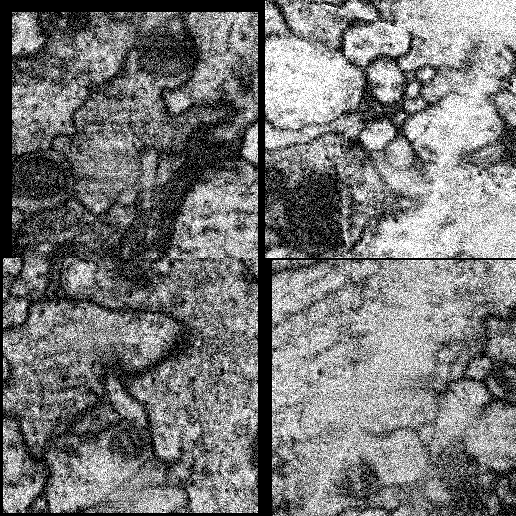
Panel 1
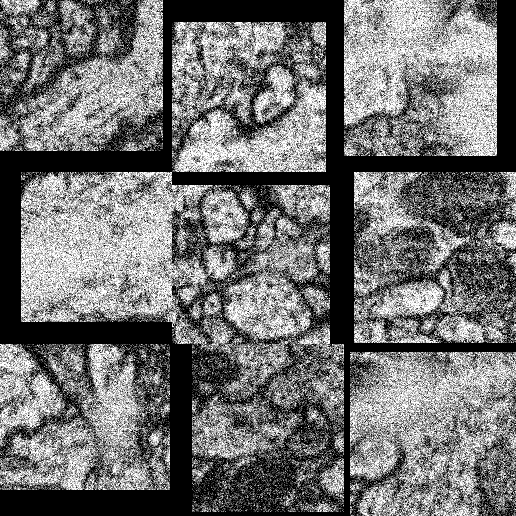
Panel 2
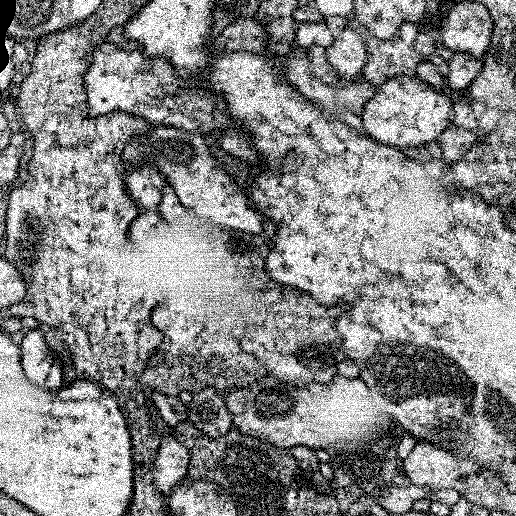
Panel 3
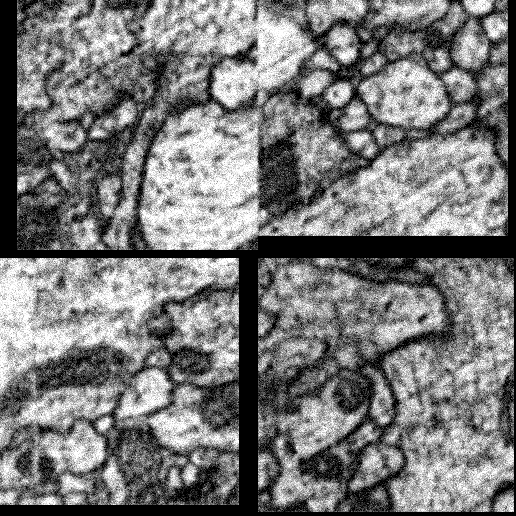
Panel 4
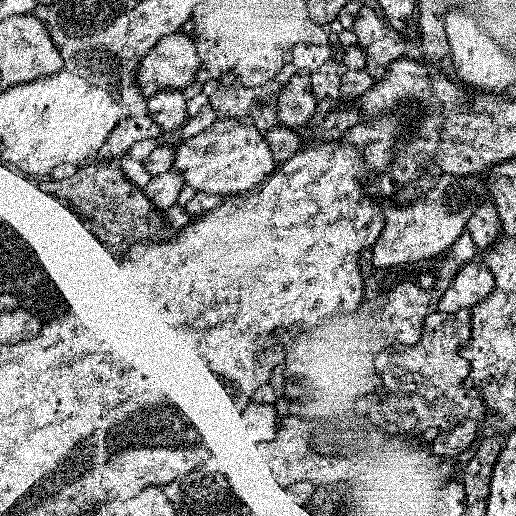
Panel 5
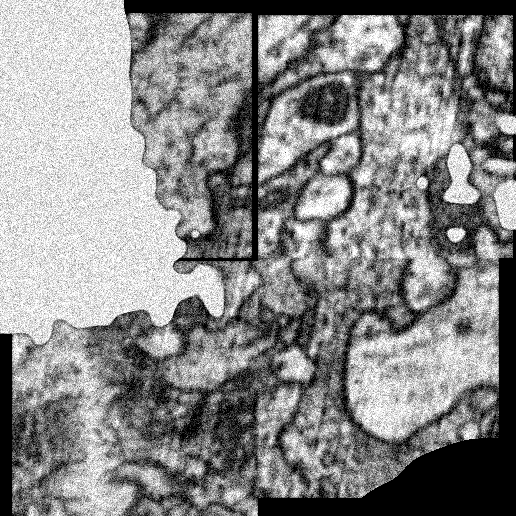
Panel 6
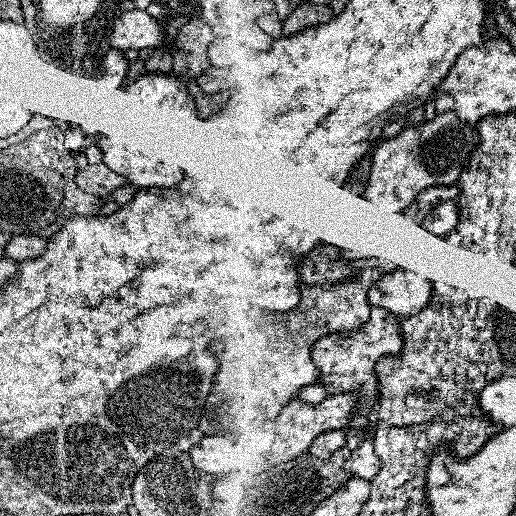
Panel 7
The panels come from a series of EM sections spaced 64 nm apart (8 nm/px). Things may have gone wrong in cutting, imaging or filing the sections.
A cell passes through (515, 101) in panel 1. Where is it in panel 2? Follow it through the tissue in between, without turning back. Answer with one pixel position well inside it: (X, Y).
(323, 303)

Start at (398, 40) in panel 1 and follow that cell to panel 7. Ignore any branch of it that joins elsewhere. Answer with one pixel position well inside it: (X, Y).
(136, 30)

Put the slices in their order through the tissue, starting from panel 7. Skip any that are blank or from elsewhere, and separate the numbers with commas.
7, 6, 2, 3, 5, 4, 1

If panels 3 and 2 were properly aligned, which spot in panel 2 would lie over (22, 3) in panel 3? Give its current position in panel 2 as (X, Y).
(163, 388)

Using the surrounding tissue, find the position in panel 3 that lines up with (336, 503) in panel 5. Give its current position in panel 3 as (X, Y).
(270, 466)

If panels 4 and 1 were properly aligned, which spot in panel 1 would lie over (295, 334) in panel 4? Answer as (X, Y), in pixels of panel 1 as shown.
(50, 363)

